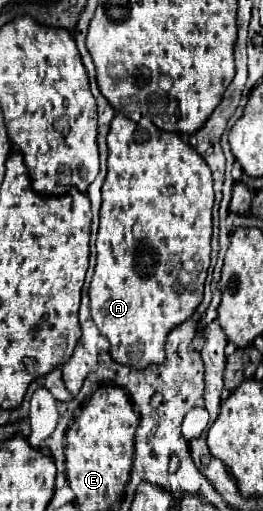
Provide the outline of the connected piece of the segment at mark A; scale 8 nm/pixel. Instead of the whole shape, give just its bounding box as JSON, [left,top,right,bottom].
[88,115,214,369]

